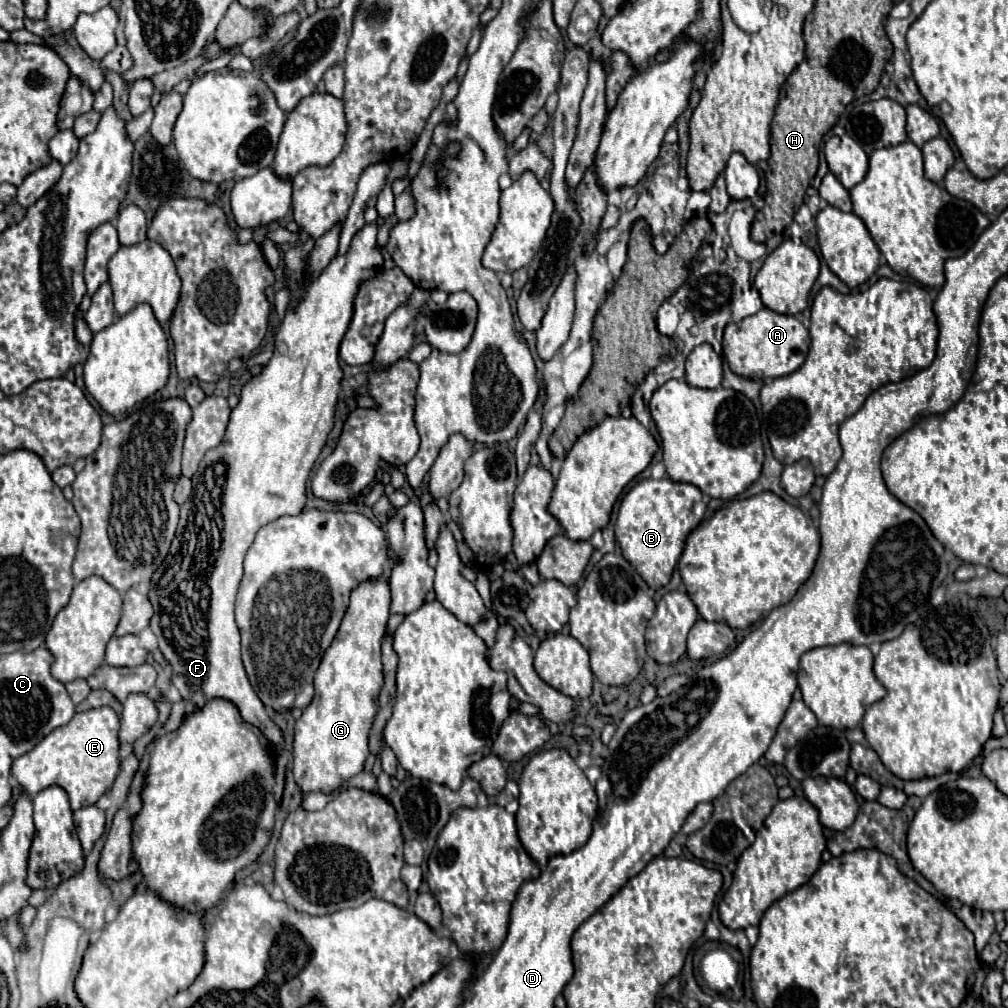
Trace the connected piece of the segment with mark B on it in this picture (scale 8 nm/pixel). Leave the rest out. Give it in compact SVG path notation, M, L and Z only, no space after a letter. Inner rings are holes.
M668 477L644 479L624 495L616 521L616 539L626 561L636 567L652 589L660 589L670 581L684 549L684 541L688 533L702 523L704 511L706 505L700 489L690 483L676 483Z

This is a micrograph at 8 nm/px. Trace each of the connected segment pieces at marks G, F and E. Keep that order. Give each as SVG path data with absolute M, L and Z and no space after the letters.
M382 577L362 581L350 595L350 605L346 609L346 615L340 623L340 629L332 641L332 645L326 649L322 663L314 675L314 689L316 697L312 703L302 711L302 717L296 721L294 727L294 781L298 787L306 793L310 791L324 791L330 793L336 787L340 787L346 779L358 775L362 771L362 765L368 751L368 733L372 719L378 711L378 693L384 683L382 679L382 663L380 663L380 645L382 637L386 633L386 621L388 621L388 581Z
M370 223L354 235L346 255L336 255L330 265L314 279L306 291L298 289L298 281L304 271L304 259L314 241L308 239L302 247L292 247L286 253L286 273L290 279L290 303L284 323L274 339L274 355L264 365L262 373L252 377L240 393L240 403L230 413L230 423L224 433L224 441L210 449L198 471L192 477L190 499L180 509L180 523L176 537L170 545L168 557L152 575L152 587L148 599L154 607L150 629L158 637L158 647L170 663L172 685L180 691L182 699L190 701L196 709L202 709L212 699L226 699L234 703L242 719L262 731L268 739L272 755L278 757L284 749L284 735L272 721L266 707L254 693L242 659L240 659L240 629L236 629L236 593L244 575L244 555L252 545L260 527L276 521L284 515L298 515L306 503L306 481L318 459L326 437L334 425L334 407L340 393L342 369L338 365L338 345L352 319L352 301L358 285L378 273L382 267L382 255L376 251L378 225Z
M96 707L76 713L70 723L54 729L32 751L18 757L12 763L12 775L22 785L22 791L28 793L28 797L34 797L46 787L58 785L68 793L70 807L74 811L82 805L94 805L112 787L120 769L118 729L118 715L110 707Z

